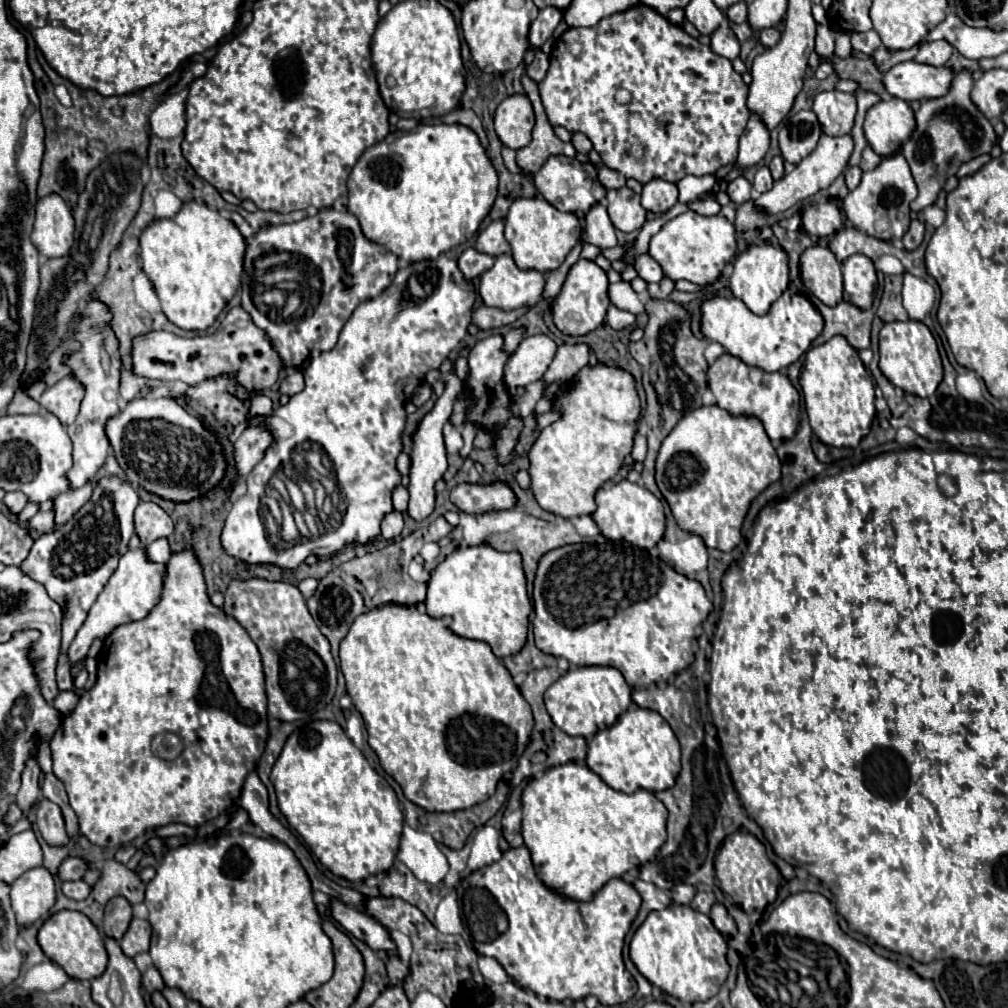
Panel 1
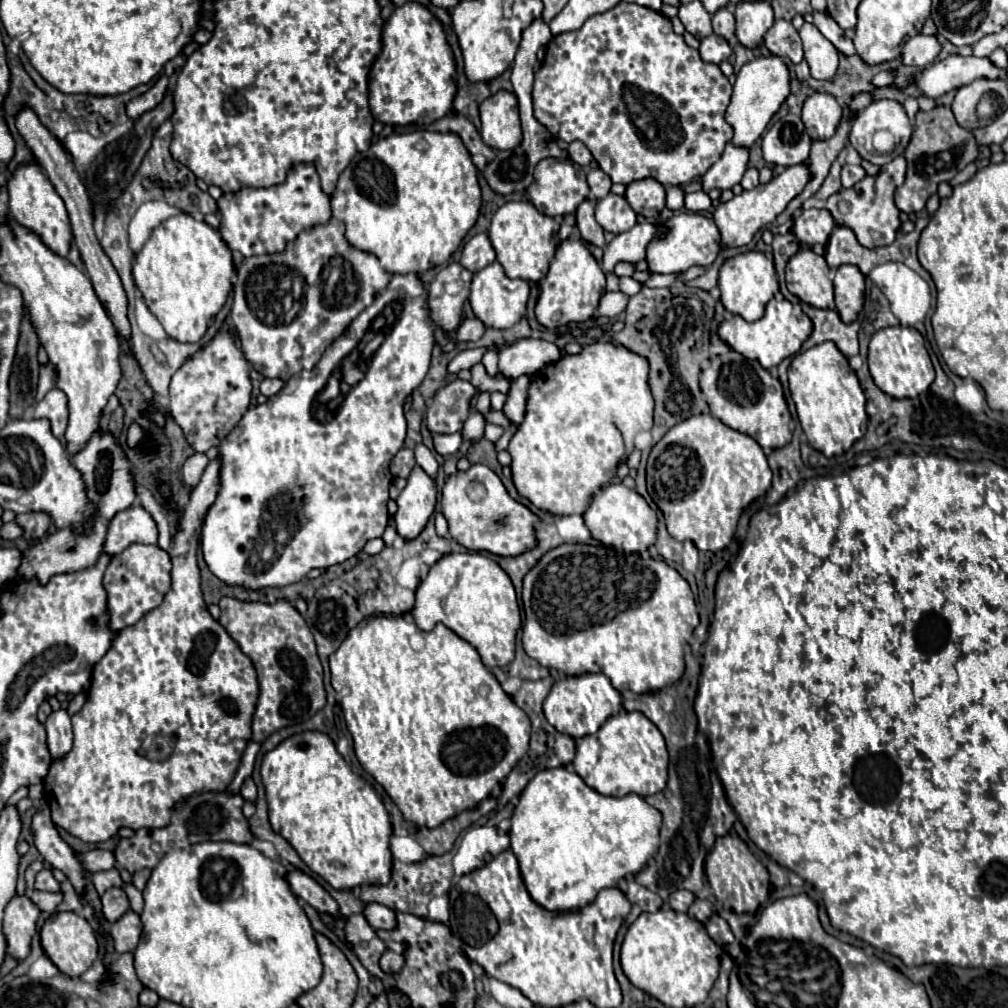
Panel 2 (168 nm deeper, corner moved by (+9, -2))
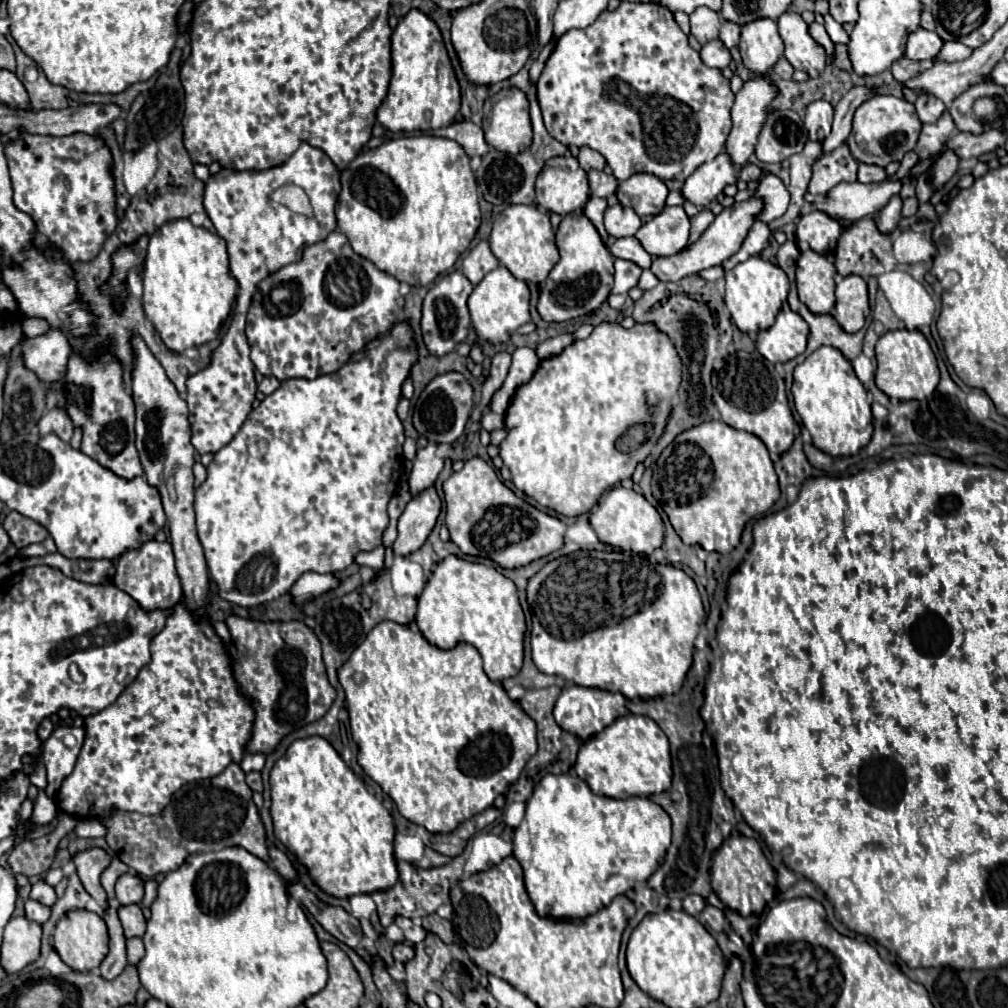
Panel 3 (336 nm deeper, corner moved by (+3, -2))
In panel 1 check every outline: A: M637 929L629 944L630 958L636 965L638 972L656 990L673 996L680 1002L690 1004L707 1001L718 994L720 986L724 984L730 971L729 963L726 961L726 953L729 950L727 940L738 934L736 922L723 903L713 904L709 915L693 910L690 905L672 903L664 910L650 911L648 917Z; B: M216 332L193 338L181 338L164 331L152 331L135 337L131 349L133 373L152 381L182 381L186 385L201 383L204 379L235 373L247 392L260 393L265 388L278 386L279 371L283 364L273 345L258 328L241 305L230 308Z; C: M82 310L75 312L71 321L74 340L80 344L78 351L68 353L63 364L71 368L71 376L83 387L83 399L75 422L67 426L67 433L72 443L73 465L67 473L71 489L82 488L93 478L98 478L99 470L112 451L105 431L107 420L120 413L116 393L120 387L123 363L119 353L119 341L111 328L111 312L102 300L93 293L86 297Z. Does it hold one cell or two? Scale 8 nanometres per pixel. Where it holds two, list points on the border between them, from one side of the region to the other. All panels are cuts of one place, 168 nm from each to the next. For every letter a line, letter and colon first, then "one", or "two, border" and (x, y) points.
A: two, border (709, 915), (709, 919), (717, 931), (726, 940)
B: one
C: one

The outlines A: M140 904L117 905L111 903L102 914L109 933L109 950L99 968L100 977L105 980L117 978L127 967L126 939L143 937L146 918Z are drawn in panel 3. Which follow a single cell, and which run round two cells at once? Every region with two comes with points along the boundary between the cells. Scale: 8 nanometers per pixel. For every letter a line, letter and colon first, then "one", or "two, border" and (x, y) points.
A: two, border (117, 906), (116, 914), (125, 939)

